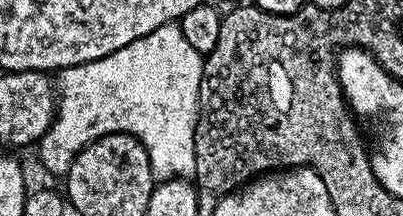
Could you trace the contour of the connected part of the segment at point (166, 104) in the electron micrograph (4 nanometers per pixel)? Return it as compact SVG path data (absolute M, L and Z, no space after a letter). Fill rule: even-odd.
M170 24L155 28L155 32L127 44L127 48L119 48L119 52L111 52L111 56L60 71L55 78L57 114L51 128L36 147L46 172L64 176L69 173L75 156L84 146L108 134L133 134L147 148L151 168L158 179L192 179L197 173L195 124L202 65L203 55L195 52L195 48L183 40L180 25Z

